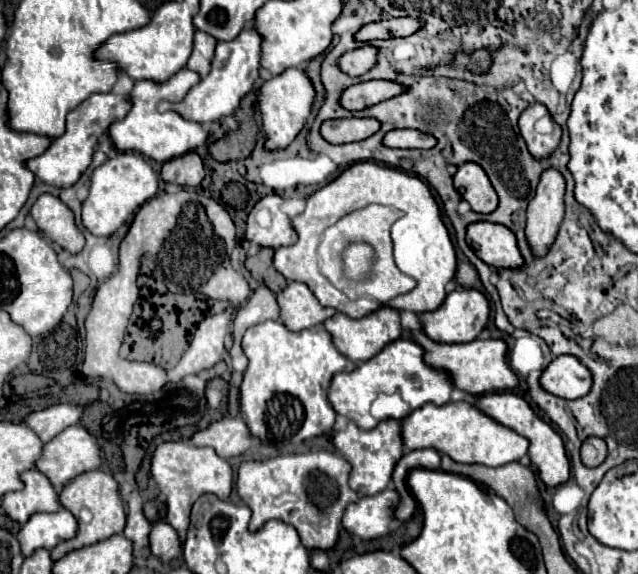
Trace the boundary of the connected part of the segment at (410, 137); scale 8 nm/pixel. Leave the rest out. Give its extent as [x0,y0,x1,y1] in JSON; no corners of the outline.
[383,130,437,148]

